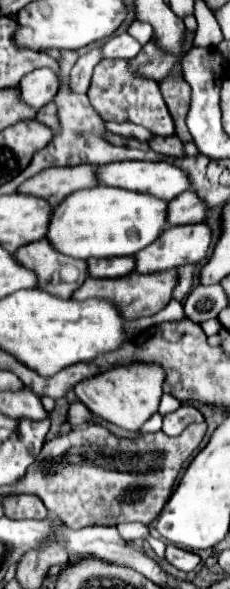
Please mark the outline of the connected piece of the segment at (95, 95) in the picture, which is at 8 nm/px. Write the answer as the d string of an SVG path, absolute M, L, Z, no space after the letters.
M100 60L100 64L94 68L92 84L88 88L88 98L94 110L102 116L102 120L132 122L132 124L140 124L148 128L152 134L174 136L176 126L164 104L164 98L162 96L134 96L136 86L138 84L136 84L134 72L130 72L126 60Z

